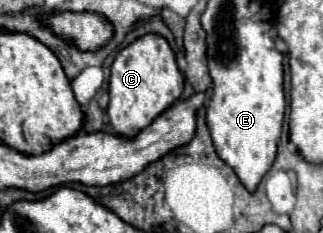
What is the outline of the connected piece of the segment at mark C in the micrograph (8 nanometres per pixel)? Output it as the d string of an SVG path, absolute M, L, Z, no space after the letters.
M145 34L133 44L123 48L113 66L109 78L109 124L121 136L135 136L139 130L149 126L161 112L165 112L183 92L185 74L177 66L177 58L169 42L159 34Z

